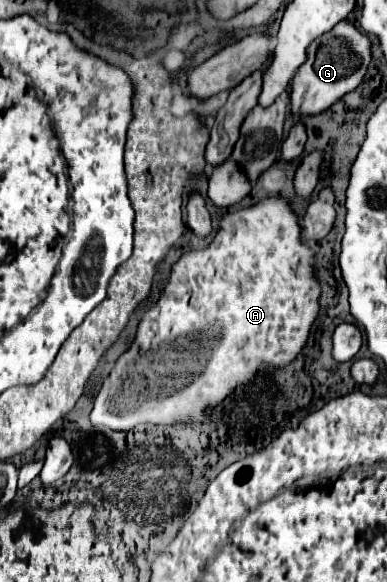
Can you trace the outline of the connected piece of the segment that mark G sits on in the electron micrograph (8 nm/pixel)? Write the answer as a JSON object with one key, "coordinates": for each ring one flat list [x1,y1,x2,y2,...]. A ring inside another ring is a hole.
{"coordinates":[[341,21,333,31,321,35,307,51,307,61,295,73,291,81,291,97,289,97,289,111,295,117,319,115,321,111,329,109,335,101,339,101,345,93,353,91,371,61,369,39,355,29,351,23]]}

